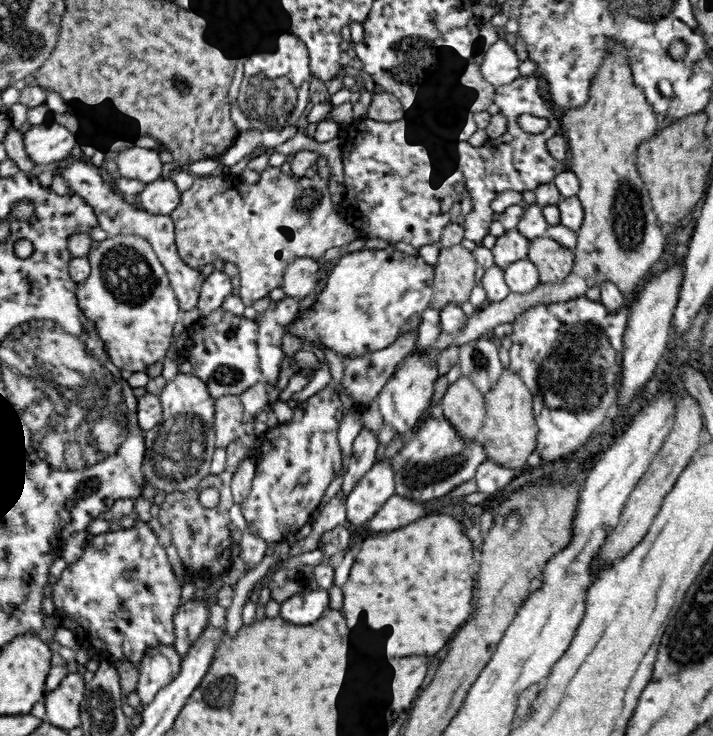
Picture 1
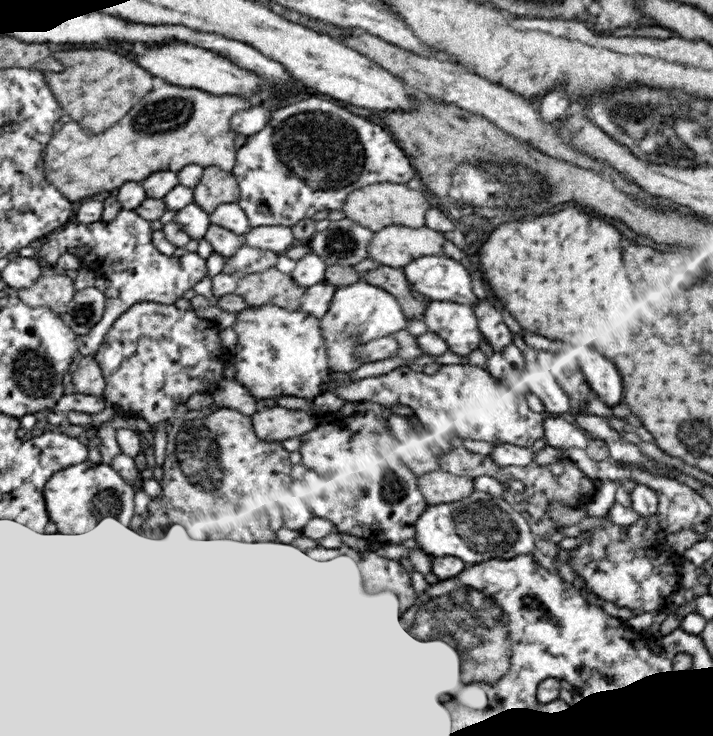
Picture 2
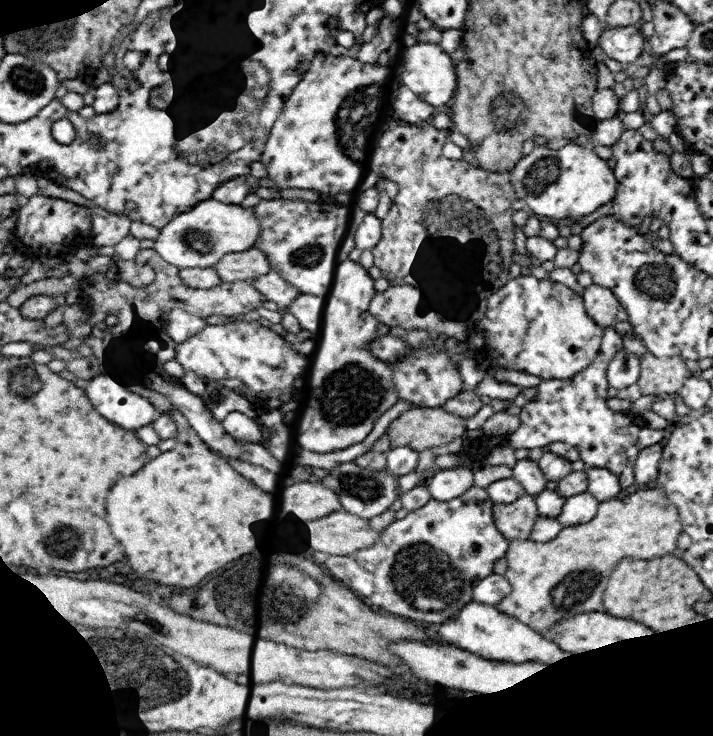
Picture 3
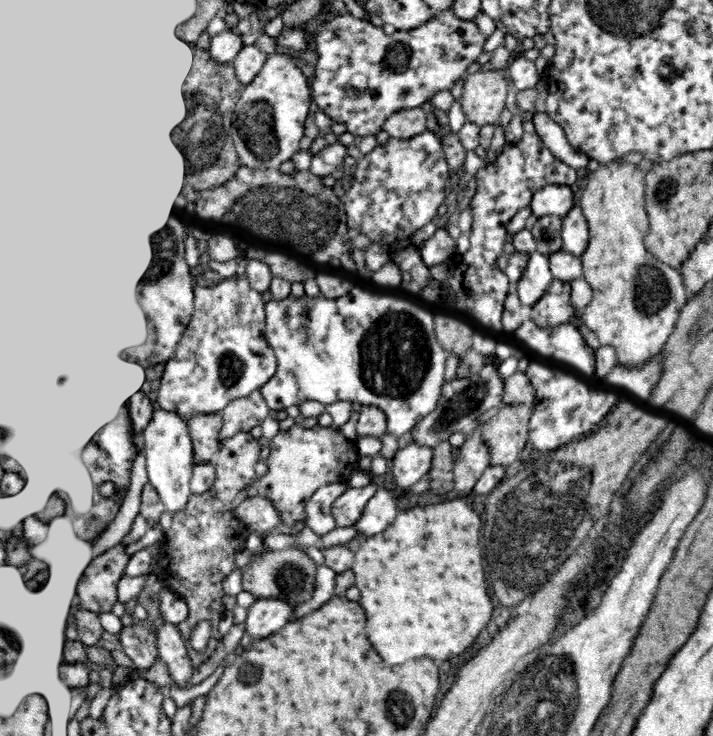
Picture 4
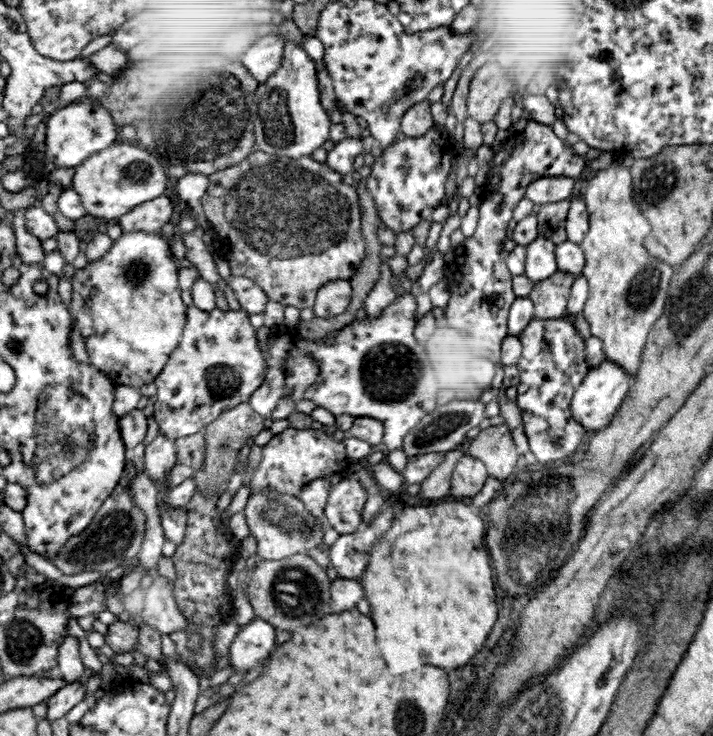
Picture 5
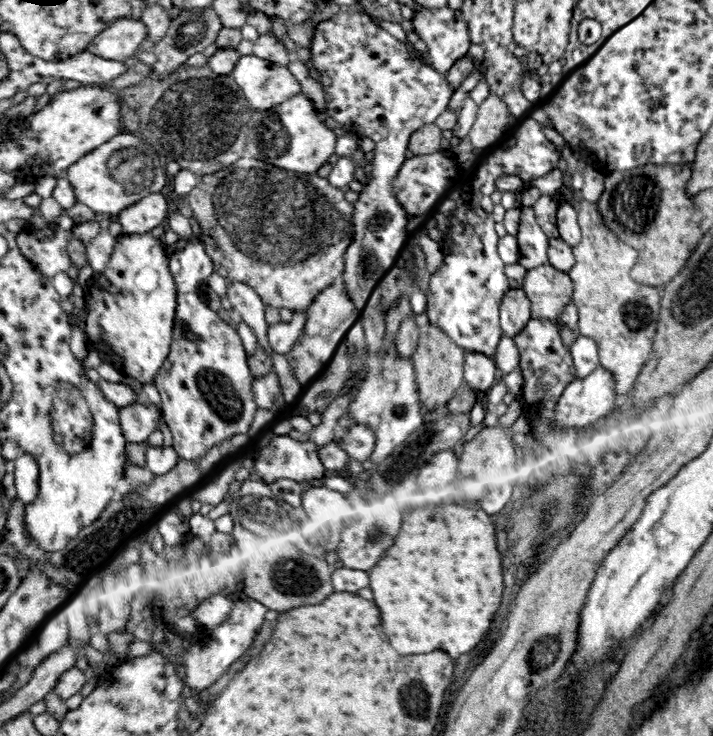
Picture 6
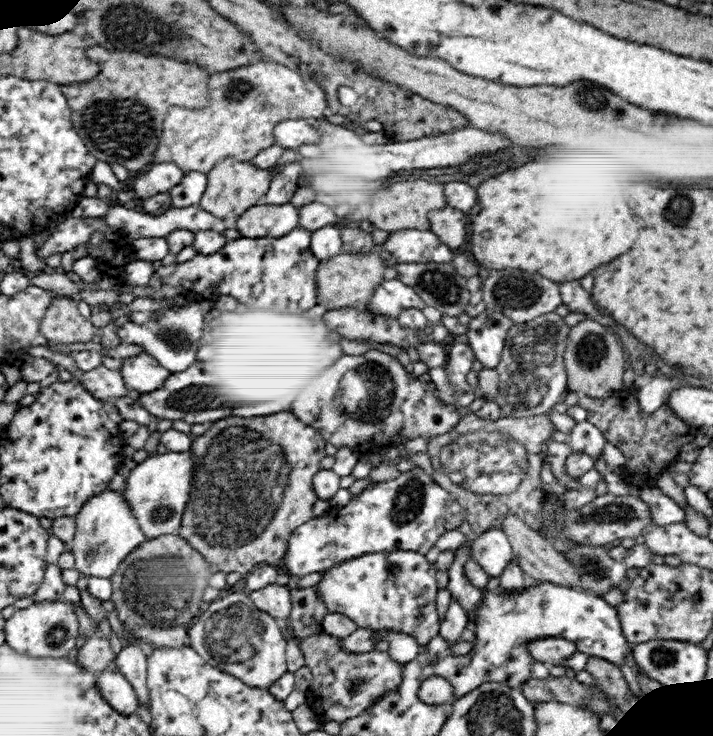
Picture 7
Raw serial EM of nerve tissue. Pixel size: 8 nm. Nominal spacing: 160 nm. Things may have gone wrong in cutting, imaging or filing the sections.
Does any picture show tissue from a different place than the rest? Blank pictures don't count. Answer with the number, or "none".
none

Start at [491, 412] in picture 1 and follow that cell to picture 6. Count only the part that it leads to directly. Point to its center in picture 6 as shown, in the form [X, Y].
[489, 455]

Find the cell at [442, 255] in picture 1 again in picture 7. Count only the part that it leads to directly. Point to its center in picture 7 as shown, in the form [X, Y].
[347, 281]

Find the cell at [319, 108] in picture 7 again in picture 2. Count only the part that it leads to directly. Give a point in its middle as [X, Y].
[174, 127]

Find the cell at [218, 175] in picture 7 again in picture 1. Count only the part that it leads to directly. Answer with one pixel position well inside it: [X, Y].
[552, 260]

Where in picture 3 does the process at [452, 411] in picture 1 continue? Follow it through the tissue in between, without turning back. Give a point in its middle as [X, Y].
[307, 500]

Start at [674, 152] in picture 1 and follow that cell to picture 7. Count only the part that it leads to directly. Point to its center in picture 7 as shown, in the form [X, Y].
[119, 116]

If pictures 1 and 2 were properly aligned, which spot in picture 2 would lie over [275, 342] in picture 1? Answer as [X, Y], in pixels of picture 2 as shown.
[333, 449]

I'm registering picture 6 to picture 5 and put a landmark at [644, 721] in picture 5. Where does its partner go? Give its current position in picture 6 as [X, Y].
[641, 710]

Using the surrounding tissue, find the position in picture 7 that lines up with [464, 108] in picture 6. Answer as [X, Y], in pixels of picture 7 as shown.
[54, 355]

